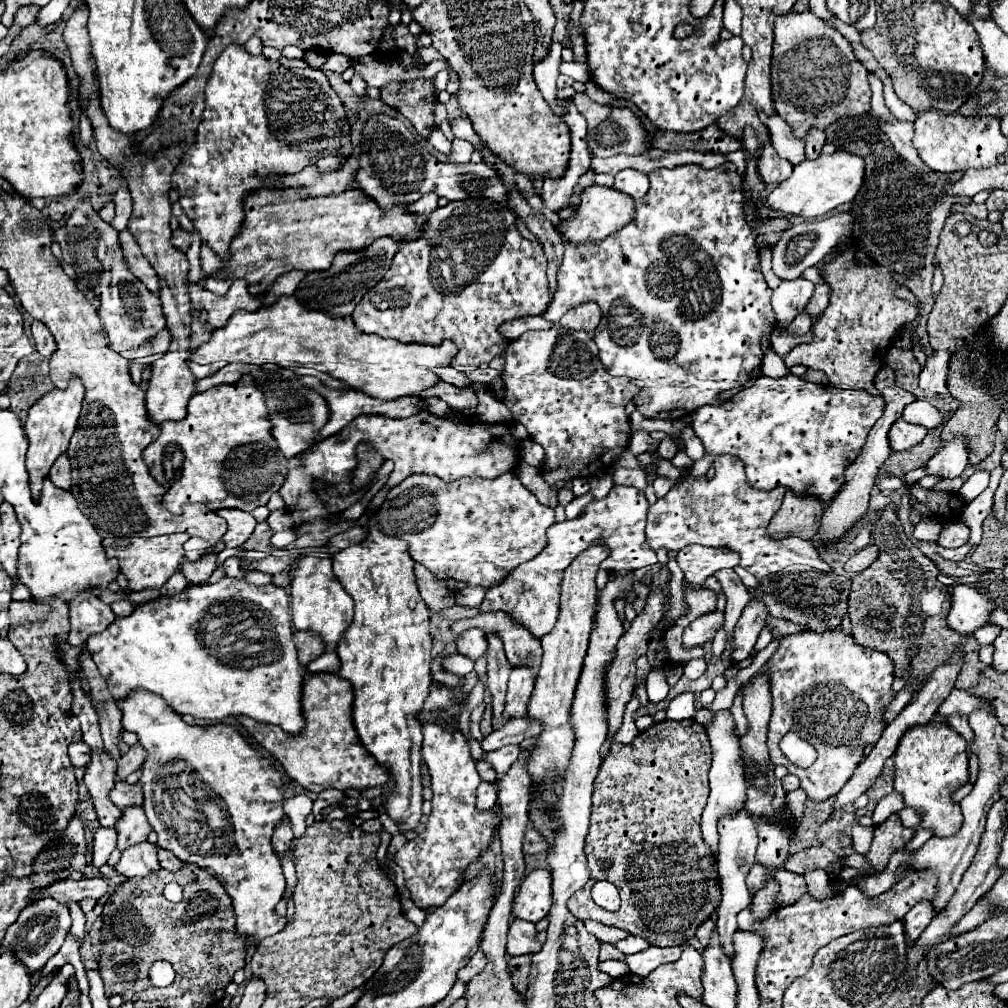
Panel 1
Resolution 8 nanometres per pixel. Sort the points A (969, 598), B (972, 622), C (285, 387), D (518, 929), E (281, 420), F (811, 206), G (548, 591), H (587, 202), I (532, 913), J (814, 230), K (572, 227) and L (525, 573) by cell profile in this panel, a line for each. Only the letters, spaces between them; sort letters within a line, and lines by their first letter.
A B
C E
D
F
G L
H K
I
J

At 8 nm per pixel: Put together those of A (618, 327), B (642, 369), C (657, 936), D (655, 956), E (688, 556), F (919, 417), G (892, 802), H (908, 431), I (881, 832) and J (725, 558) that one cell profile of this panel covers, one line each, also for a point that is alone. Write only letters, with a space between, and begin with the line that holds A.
A B
C
D
E J
F
G
H
I

